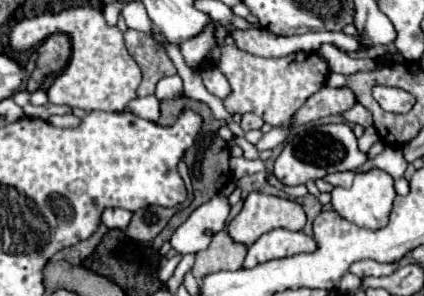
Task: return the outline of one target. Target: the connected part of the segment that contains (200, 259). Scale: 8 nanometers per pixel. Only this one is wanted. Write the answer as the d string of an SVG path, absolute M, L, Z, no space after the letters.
M226 230L218 232L210 246L196 254L196 262L192 274L196 280L204 278L206 274L220 272L220 270L240 270L246 256L246 246L236 244Z

